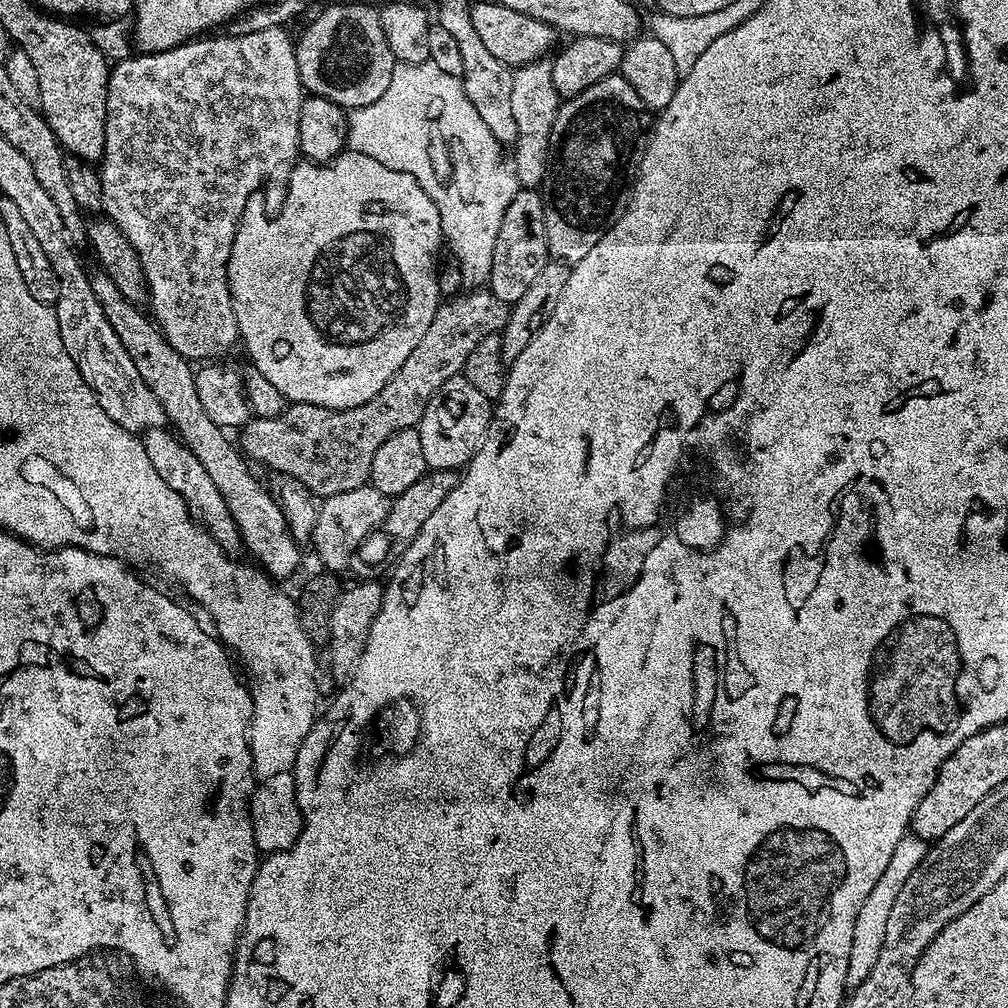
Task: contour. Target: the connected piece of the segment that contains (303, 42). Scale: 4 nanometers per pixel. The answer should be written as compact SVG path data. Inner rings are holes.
M332 4L304 28L295 41L300 86L305 93L321 96L345 110L378 102L390 86L398 61L386 46L380 13L368 4Z

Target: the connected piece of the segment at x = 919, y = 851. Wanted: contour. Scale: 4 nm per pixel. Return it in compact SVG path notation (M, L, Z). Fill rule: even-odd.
M911 834L904 836L902 842L894 849L894 854L887 864L882 878L878 878L878 886L870 890L870 898L862 902L862 910L858 910L858 918L854 922L854 942L850 942L850 966L846 966L846 982L849 989L857 988L862 982L866 982L866 974L874 966L874 958L878 950L882 950L882 938L886 934L886 918L890 918L890 910L894 906L894 898L898 898L898 890L910 878L910 874L916 872L918 865L924 861L924 855L928 853L929 845Z

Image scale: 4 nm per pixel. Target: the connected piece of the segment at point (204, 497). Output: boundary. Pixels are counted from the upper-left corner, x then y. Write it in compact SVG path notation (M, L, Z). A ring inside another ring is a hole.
M150 428L143 433L142 443L146 450L146 458L150 458L150 466L158 470L158 478L170 486L170 490L184 499L184 505L188 507L188 515L200 525L204 531L213 536L225 552L235 553L235 548L241 547L240 531L214 482L210 482L210 474L198 462L198 458L187 446L182 443L171 431L164 428Z

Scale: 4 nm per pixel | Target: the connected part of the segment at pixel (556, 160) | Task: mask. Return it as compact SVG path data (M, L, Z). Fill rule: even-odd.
M613 74L597 84L591 84L586 90L582 90L582 94L565 99L556 112L548 147L546 187L542 192L548 255L553 261L571 266L586 258L590 249L598 246L602 234L628 208L627 199L622 197L636 179L636 169L642 155L642 141L646 136L646 124L644 128L644 120L640 117L641 109L631 108L624 101L624 92L626 96L628 91L628 83L623 76Z

